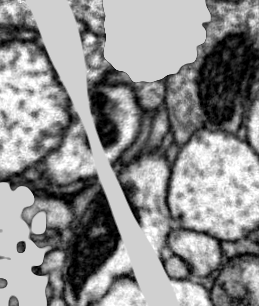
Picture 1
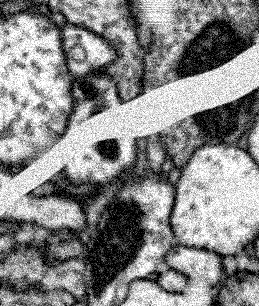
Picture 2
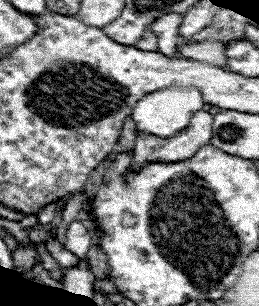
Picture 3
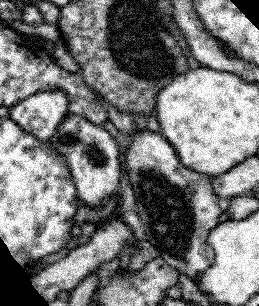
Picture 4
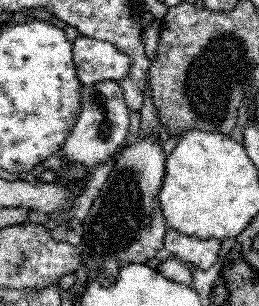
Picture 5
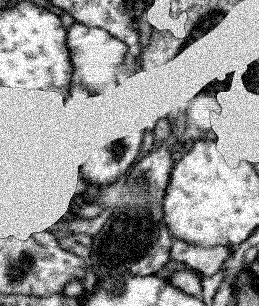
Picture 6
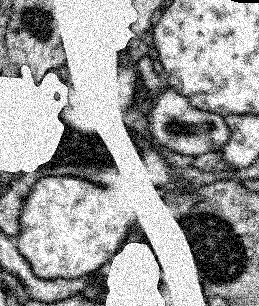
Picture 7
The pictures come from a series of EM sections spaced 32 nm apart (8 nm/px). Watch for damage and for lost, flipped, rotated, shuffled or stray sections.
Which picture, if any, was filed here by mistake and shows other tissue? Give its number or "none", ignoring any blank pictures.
3

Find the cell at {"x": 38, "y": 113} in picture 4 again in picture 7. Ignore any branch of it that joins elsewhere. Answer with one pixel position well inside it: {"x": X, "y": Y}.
{"x": 249, "y": 132}

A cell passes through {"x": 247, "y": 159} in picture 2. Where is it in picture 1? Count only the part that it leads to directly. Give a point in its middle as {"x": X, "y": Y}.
{"x": 216, "y": 187}

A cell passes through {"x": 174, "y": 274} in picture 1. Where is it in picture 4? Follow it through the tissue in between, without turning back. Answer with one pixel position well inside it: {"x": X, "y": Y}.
{"x": 241, "y": 207}

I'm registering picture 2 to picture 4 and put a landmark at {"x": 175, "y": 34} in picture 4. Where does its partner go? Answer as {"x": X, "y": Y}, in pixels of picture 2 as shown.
{"x": 252, "y": 115}

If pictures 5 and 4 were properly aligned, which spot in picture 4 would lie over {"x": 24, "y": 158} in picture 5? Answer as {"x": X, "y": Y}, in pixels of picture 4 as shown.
{"x": 58, "y": 231}

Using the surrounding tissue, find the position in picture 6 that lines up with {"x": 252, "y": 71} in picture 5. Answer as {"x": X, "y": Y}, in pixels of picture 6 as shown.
{"x": 258, "y": 83}

